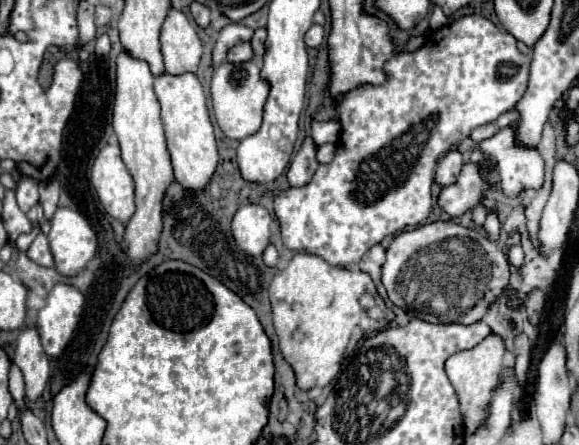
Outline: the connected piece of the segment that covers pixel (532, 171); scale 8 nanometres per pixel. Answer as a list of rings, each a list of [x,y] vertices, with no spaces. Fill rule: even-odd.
[[[506,126],[498,130],[492,138],[484,140],[478,144],[482,152],[490,154],[498,162],[498,172],[500,172],[500,186],[506,196],[516,196],[522,190],[528,188],[540,188],[544,182],[544,160],[540,152],[532,146],[522,146],[518,142],[518,132],[514,126]]]

